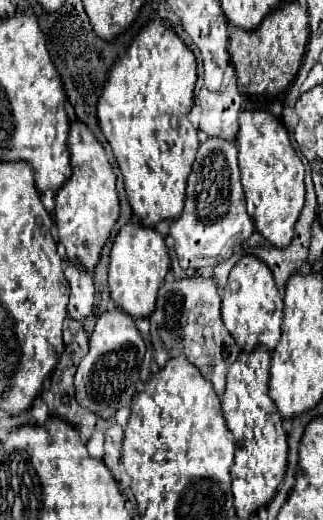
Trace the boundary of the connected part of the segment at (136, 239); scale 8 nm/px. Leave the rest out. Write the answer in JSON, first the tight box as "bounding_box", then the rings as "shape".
{"bounding_box":[108,223,170,319],"shape":[[[126,223],[118,231],[110,249],[108,287],[114,303],[134,319],[148,317],[154,311],[156,293],[164,281],[168,267],[170,267],[170,257],[164,245],[164,237],[154,227],[150,229],[140,223]]]}

